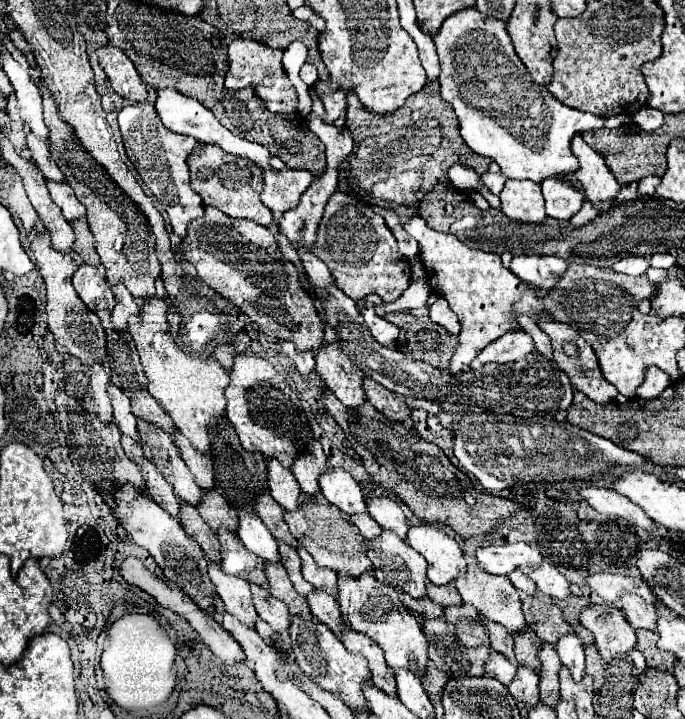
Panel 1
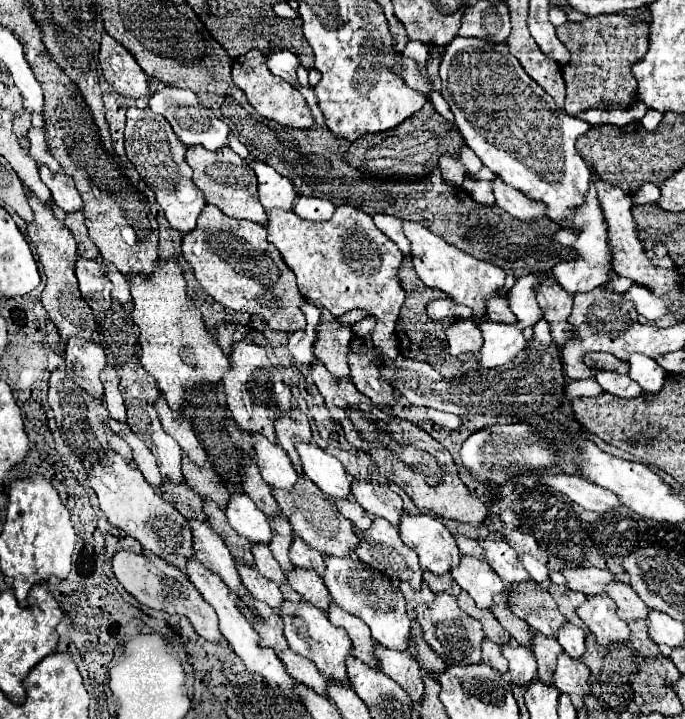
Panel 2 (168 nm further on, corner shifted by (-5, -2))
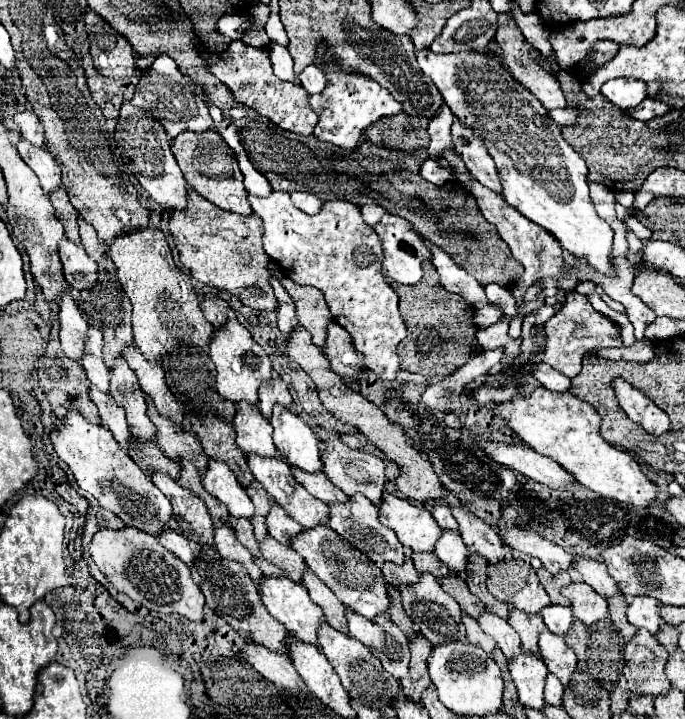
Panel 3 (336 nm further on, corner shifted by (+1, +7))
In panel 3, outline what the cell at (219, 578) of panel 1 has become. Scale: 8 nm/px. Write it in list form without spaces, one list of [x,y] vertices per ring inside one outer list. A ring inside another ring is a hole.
[[[152,472],[150,476],[154,484],[162,490],[162,494],[170,500],[174,516],[168,520],[168,528],[180,532],[182,536],[198,542],[214,546],[214,532],[212,532],[212,518],[198,496],[182,488],[174,478],[162,472]]]

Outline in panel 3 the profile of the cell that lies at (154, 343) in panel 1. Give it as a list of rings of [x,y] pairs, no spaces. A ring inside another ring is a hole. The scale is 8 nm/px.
[[[146,226],[132,230],[130,234],[124,232],[122,236],[116,236],[116,240],[112,240],[108,254],[116,264],[122,290],[132,302],[134,344],[140,348],[146,360],[158,362],[162,360],[162,354],[182,342],[198,348],[208,346],[214,328],[200,310],[190,276],[176,268],[166,236],[160,230]]]

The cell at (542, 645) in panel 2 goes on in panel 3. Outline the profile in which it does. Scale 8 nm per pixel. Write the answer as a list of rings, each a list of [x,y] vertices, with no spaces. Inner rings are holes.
[[[510,606],[508,622],[520,634],[522,648],[526,652],[538,654],[538,634],[546,628],[544,620],[538,614],[524,614],[522,610],[516,610],[516,608]]]

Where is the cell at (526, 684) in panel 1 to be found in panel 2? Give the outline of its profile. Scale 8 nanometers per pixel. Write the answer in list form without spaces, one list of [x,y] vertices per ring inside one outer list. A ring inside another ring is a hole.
[[[512,641],[510,645],[502,645],[502,653],[510,663],[510,679],[514,685],[528,687],[536,679],[536,659],[532,651],[528,653],[526,647]]]

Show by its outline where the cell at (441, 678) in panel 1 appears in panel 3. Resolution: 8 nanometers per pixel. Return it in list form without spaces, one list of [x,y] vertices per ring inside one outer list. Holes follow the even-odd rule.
[[[388,584],[388,592],[390,592],[390,612],[388,612],[388,614],[390,614],[392,622],[398,624],[398,626],[402,628],[402,632],[404,632],[408,638],[412,638],[416,632],[414,632],[414,628],[412,628],[412,620],[406,616],[404,608],[402,608],[398,588],[392,586],[392,584]]]

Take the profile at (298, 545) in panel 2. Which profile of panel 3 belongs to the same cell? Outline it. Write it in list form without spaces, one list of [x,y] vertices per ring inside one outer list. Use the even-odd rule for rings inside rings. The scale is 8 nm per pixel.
[[[270,498],[270,512],[266,516],[266,528],[274,540],[278,540],[280,544],[286,544],[286,546],[290,546],[292,534],[302,532],[302,526],[296,520],[292,520],[288,516],[288,512],[280,504],[276,504],[272,498]]]

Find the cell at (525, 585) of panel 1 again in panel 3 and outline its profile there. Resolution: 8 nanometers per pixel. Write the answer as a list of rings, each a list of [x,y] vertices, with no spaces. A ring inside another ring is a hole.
[[[448,506],[448,508],[452,510],[452,514],[458,522],[458,532],[460,532],[464,544],[472,552],[482,554],[490,564],[496,564],[498,560],[506,558],[510,548],[502,544],[500,536],[496,534],[496,530],[490,524],[482,522],[466,508],[460,508],[460,506]]]

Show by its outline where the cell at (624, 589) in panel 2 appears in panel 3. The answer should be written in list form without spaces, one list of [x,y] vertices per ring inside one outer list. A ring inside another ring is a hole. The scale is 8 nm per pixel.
[[[574,556],[574,570],[582,576],[582,582],[592,586],[594,592],[598,592],[604,598],[620,594],[618,584],[612,580],[612,576],[606,572],[606,564],[586,558],[586,556]]]

